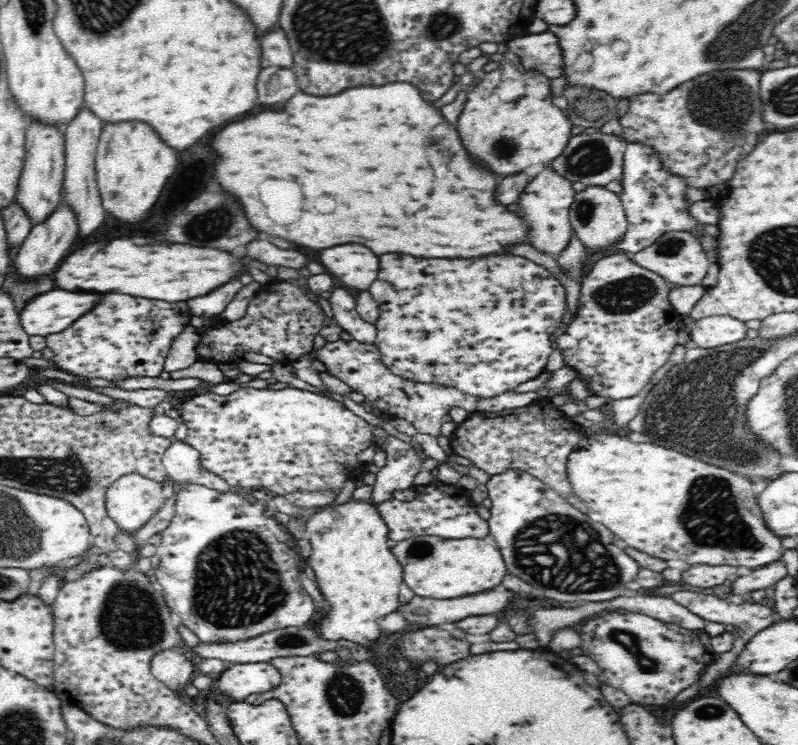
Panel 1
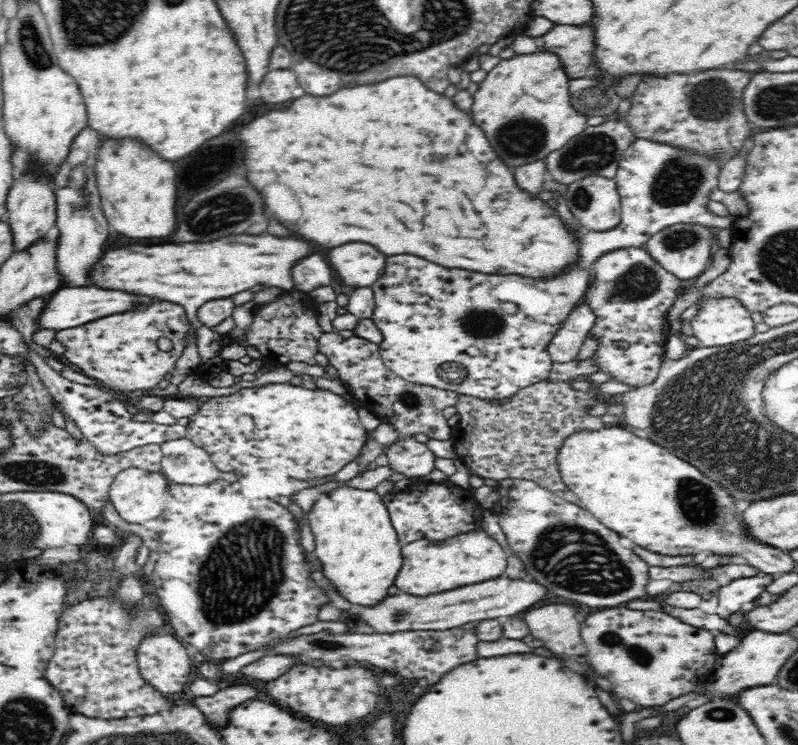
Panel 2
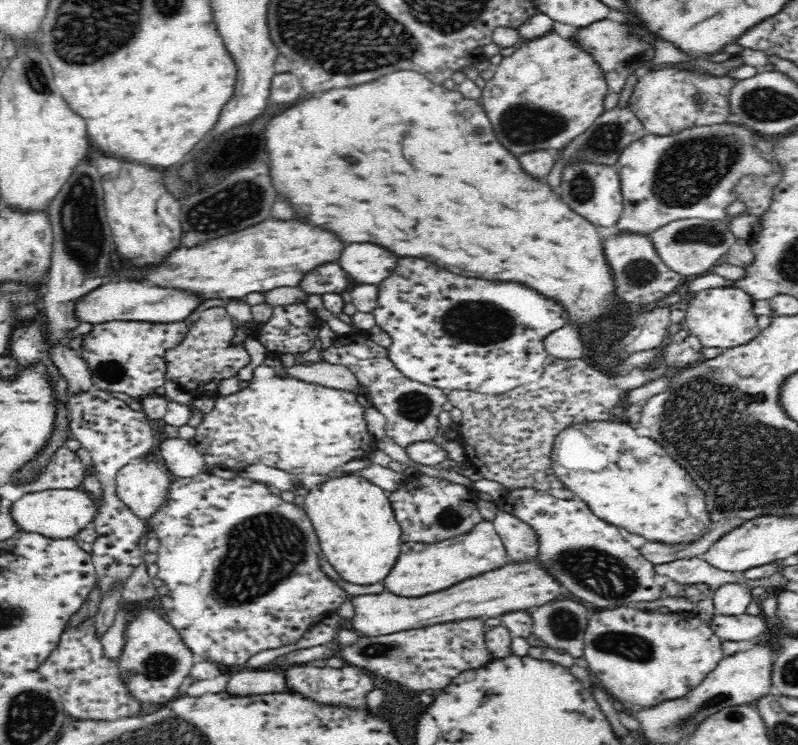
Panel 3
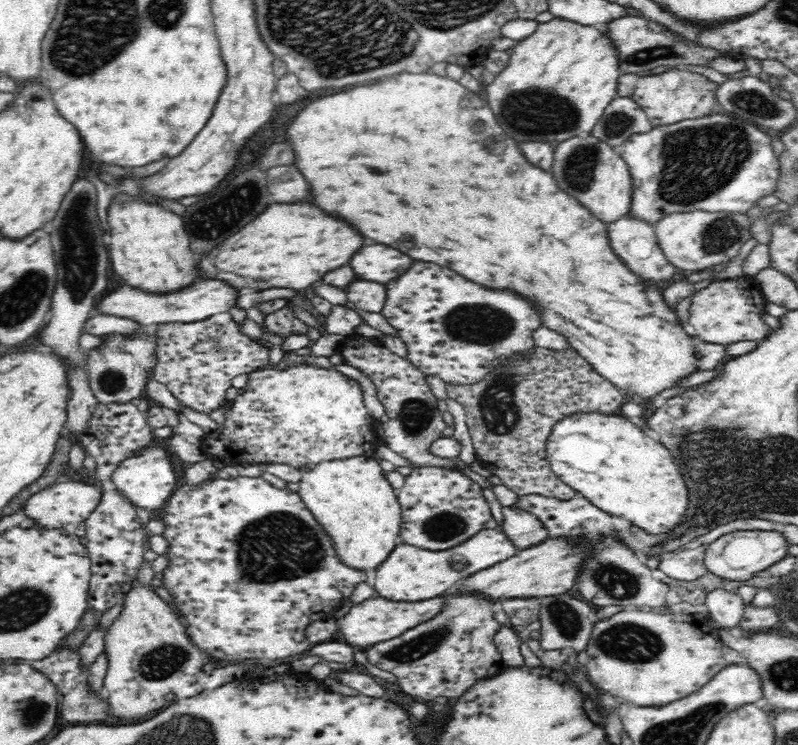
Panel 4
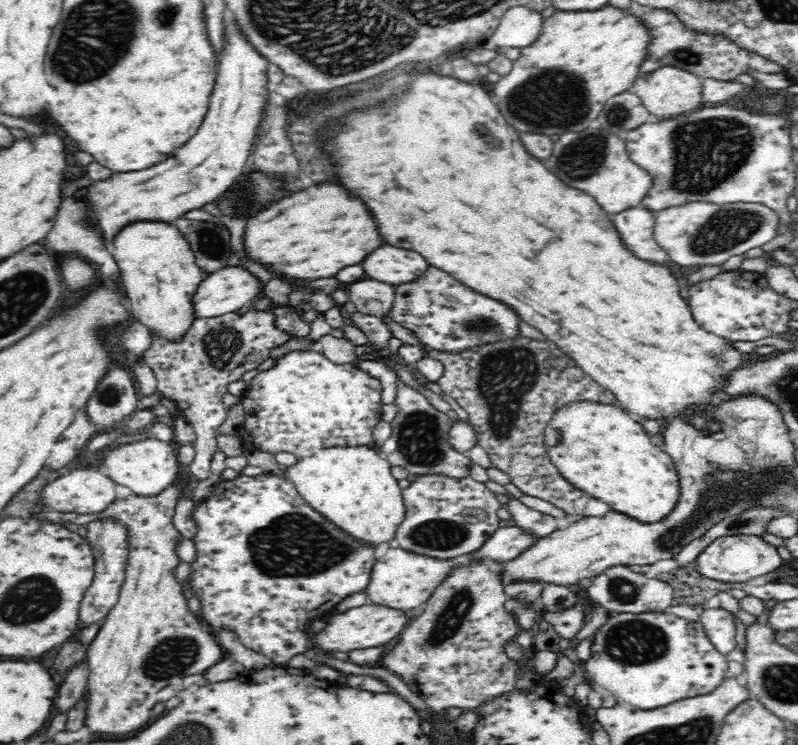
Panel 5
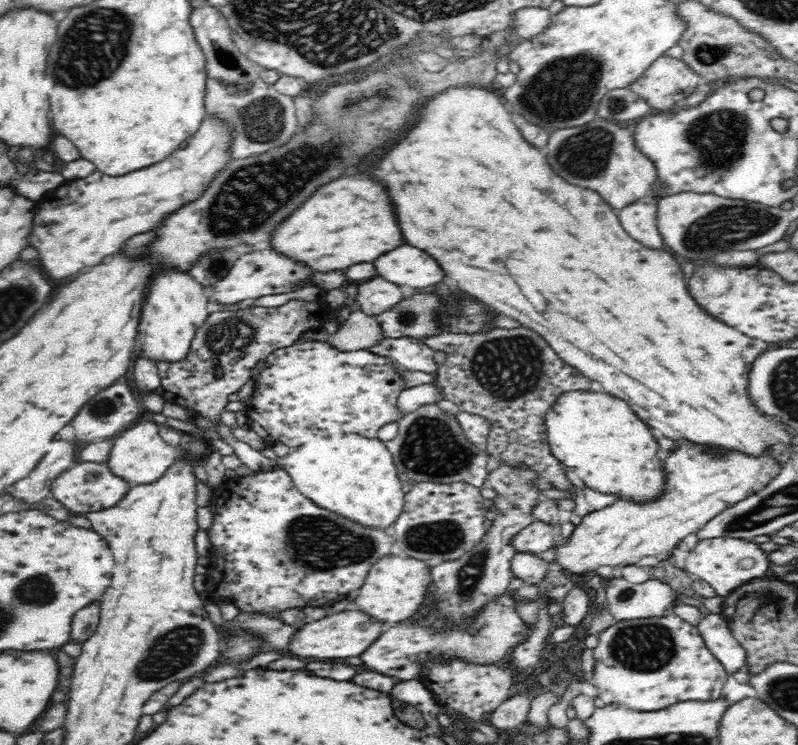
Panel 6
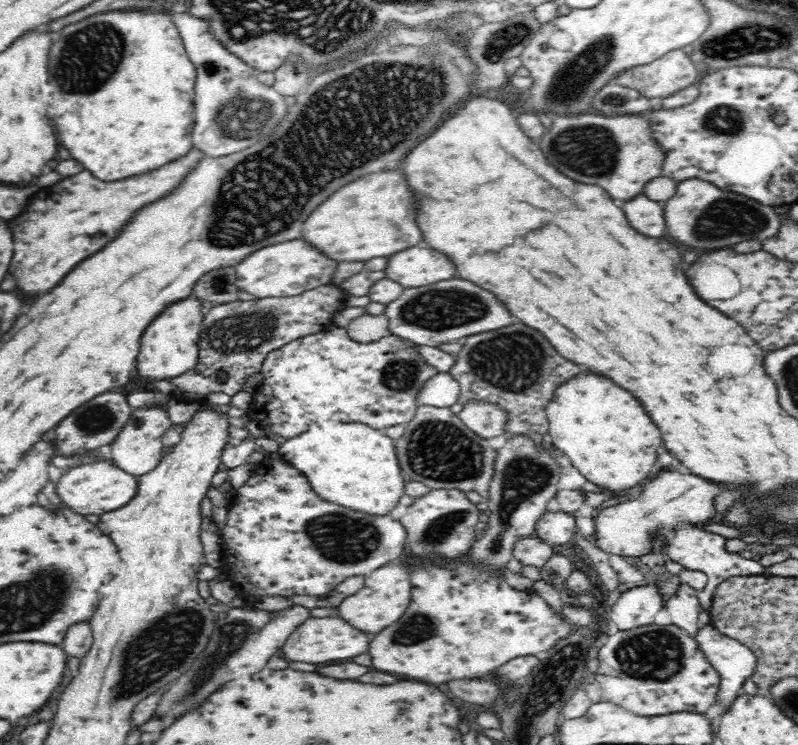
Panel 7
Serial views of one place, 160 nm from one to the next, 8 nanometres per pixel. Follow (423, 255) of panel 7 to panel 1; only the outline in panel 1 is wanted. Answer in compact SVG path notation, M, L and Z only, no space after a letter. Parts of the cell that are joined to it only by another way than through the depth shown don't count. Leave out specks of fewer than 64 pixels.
M340 244L320 252L322 266L350 288L366 291L376 280L378 256L362 244Z

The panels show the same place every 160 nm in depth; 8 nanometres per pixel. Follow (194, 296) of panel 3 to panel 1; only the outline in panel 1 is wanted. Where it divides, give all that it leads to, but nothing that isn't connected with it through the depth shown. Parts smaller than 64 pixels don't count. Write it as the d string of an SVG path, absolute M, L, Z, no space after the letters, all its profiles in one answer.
M50 290L26 302L18 312L22 329L31 336L48 337L54 332L66 330L96 302L98 294L80 294L68 290Z

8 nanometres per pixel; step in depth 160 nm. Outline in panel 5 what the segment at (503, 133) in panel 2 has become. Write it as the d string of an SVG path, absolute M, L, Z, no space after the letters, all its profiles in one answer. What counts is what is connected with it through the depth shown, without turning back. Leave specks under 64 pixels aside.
M608 2L597 9L557 10L546 17L537 40L520 49L520 56L513 61L510 73L494 84L493 99L502 115L510 120L516 130L542 132L549 137L588 128L609 98L630 90L640 76L642 64L650 57L654 35L642 20L641 14L644 12L645 9L634 2L630 8L618 8Z

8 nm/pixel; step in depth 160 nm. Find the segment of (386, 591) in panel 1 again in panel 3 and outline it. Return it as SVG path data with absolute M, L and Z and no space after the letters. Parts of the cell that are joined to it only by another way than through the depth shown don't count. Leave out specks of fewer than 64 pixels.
M362 474L324 477L308 489L304 508L310 517L327 561L348 582L368 586L392 568L401 544L401 528L389 495Z

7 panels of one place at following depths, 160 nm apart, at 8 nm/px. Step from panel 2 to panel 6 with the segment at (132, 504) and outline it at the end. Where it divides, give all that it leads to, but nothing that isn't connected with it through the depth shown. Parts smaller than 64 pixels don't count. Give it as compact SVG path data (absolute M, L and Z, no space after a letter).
M141 416L132 426L111 440L112 448L106 466L110 467L116 476L121 476L134 484L155 481L181 455L179 449L166 443L160 436L160 428L161 424L154 419Z

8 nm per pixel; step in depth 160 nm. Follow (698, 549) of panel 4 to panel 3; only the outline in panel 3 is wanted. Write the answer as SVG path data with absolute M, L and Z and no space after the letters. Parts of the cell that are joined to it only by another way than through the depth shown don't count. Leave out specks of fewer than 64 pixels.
M701 556L657 564L654 570L660 575L670 576L672 580L680 582L680 584L702 586L702 582L704 582L710 591L728 583L742 583L742 580L738 579L733 572L718 570Z

